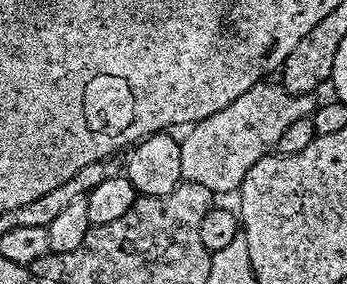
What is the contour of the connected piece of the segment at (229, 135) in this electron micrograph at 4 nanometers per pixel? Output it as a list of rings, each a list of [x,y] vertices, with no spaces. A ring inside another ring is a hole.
[[[260,83],[249,87],[249,91],[245,91],[245,95],[237,95],[237,99],[229,103],[229,107],[221,107],[221,111],[209,115],[204,121],[196,121],[186,130],[187,138],[179,141],[183,181],[201,183],[201,187],[205,187],[213,195],[234,194],[245,179],[249,167],[253,167],[253,163],[257,163],[274,150],[277,139],[281,139],[281,134],[292,123],[297,123],[297,119],[305,119],[314,113],[317,104],[315,93],[287,93],[283,90],[282,84],[267,84]]]

